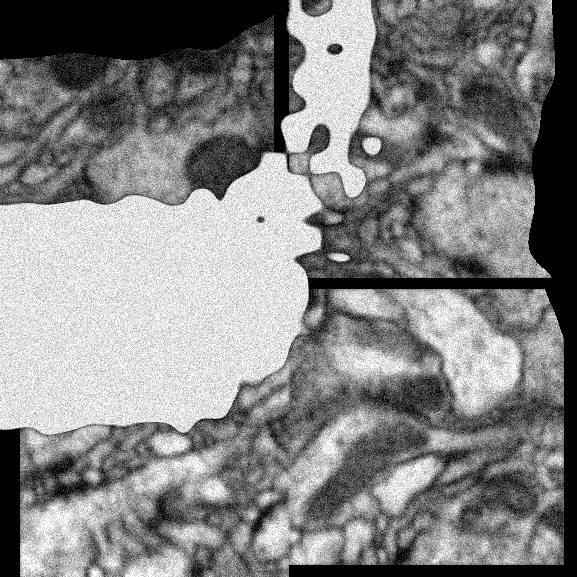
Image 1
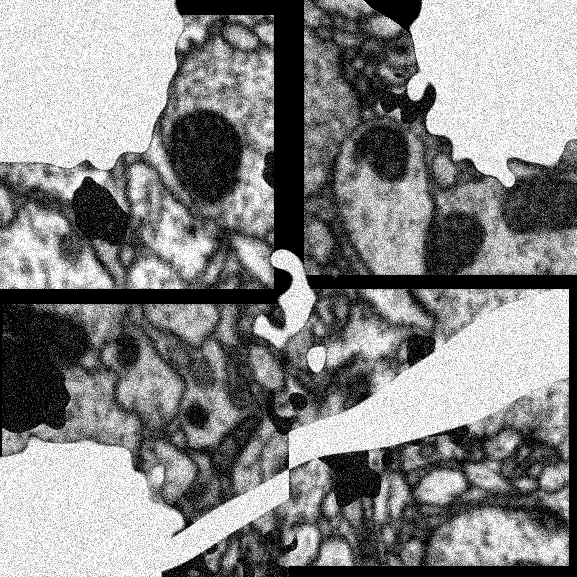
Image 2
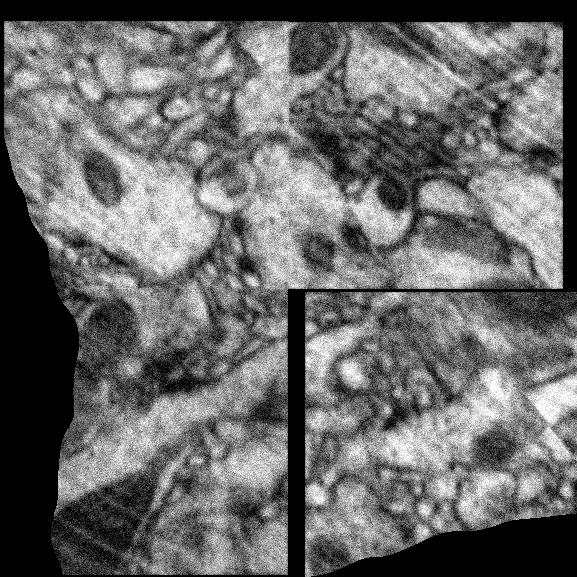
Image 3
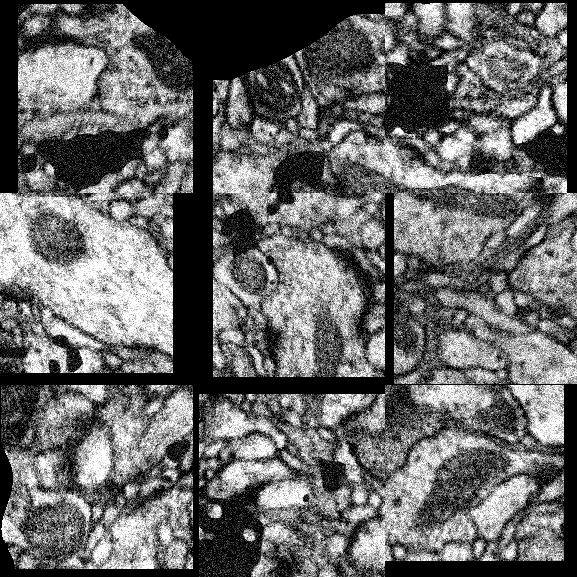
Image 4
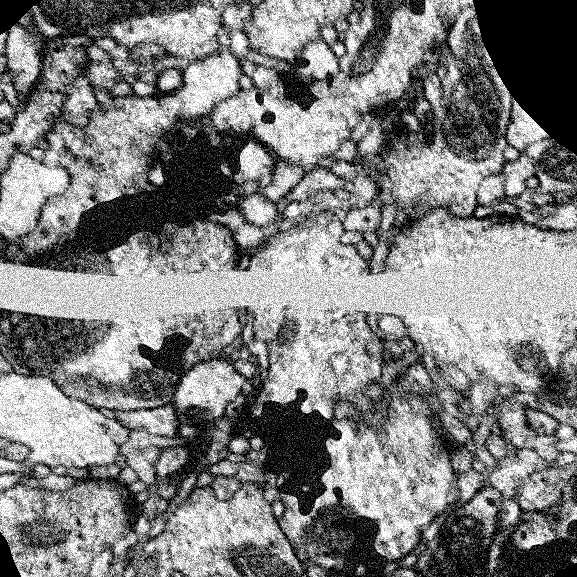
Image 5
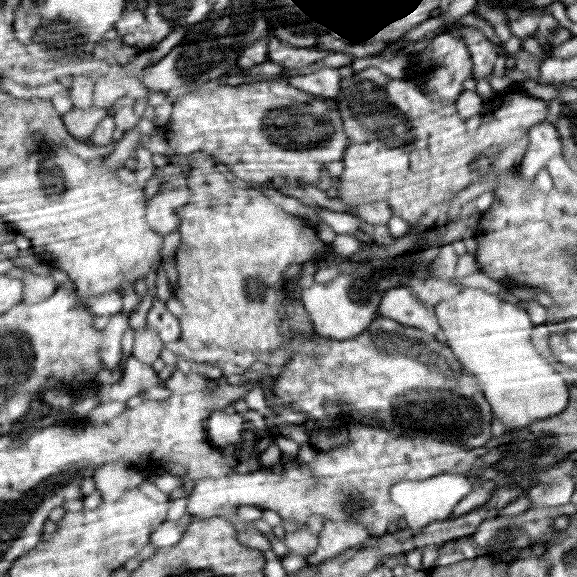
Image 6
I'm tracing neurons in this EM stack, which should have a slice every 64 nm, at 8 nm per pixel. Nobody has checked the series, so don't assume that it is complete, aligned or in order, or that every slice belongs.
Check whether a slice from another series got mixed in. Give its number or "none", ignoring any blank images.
2

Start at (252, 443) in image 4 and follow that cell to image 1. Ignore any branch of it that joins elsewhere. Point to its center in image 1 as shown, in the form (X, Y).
(166, 442)

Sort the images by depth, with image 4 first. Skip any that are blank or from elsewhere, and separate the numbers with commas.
4, 1, 3, 6, 5

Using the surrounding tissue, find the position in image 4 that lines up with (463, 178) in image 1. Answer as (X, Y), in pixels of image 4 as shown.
(574, 225)

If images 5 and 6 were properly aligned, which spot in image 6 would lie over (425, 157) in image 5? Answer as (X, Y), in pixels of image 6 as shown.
(67, 358)

